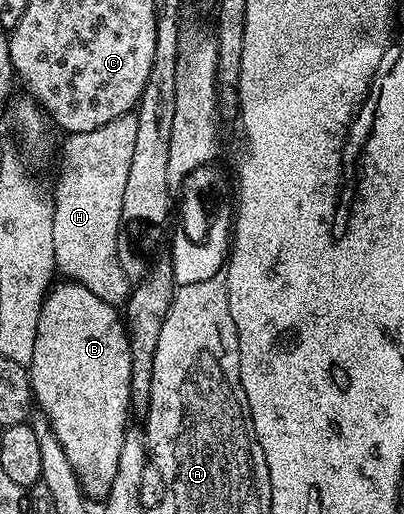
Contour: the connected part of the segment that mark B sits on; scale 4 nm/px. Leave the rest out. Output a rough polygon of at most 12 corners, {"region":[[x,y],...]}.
{"region":[[59,279],[29,366],[79,486],[106,498],[129,428],[120,310]]}

